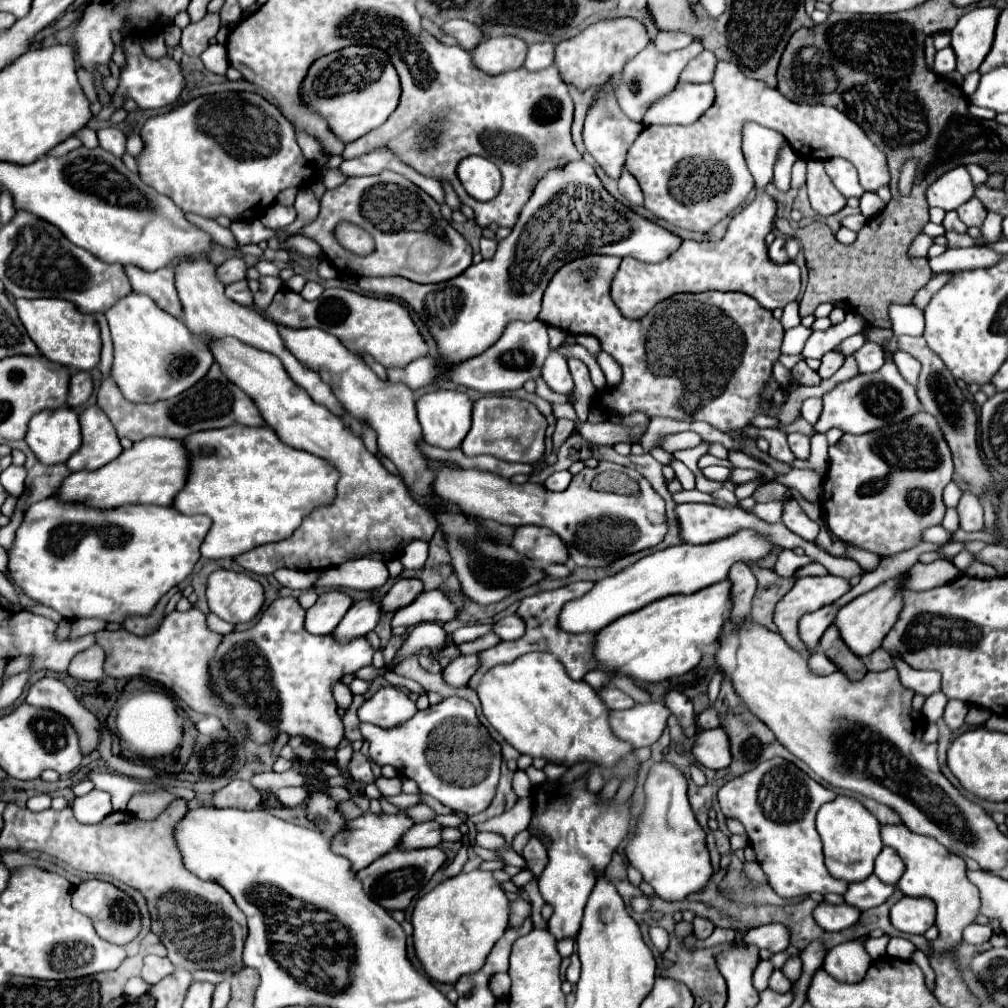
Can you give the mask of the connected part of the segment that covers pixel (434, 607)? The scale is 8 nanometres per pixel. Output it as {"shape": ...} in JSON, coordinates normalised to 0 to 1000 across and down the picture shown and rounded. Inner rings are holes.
{"shape":[[[431,584],[431,586],[421,586],[417,592],[413,592],[407,600],[403,602],[397,602],[389,616],[387,616],[387,622],[395,622],[395,620],[401,620],[401,622],[411,622],[411,620],[417,620],[417,618],[442,618],[442,616],[448,616],[452,614],[452,602],[450,598],[446,598],[446,594],[437,586],[437,584]]]}

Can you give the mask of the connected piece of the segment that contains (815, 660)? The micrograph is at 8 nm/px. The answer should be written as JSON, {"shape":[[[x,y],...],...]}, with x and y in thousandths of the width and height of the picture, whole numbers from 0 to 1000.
{"shape":[[[806,648],[806,650],[804,650],[804,662],[806,662],[806,666],[810,666],[812,670],[823,670],[823,668],[831,666],[831,660],[825,658],[817,648]]]}

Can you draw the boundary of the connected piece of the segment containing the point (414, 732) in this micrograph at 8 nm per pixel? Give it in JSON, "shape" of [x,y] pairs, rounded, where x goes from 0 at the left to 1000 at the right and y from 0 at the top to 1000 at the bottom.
{"shape":[[[444,691],[435,699],[415,705],[409,713],[389,723],[357,717],[357,727],[367,737],[367,753],[371,757],[393,761],[397,769],[411,773],[419,787],[431,791],[438,799],[464,809],[472,809],[486,801],[494,781],[498,747],[496,739],[474,715],[466,695]]]}

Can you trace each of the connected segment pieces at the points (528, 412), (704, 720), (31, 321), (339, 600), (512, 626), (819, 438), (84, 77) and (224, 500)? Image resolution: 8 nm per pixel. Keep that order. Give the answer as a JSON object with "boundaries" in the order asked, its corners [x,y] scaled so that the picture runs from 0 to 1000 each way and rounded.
{"boundaries":[[[[482,392],[470,400],[468,410],[468,426],[458,438],[456,445],[464,453],[472,451],[490,451],[500,457],[516,457],[530,461],[540,453],[540,430],[542,430],[542,414],[526,400],[510,394],[492,394]]],[[[700,703],[694,707],[694,719],[696,719],[696,723],[714,721],[714,709],[708,703]]],[[[16,297],[16,309],[28,332],[48,358],[65,362],[71,368],[89,368],[97,362],[101,338],[93,313],[79,311],[73,301],[63,297]]],[[[321,586],[317,588],[312,602],[306,604],[304,610],[304,626],[310,626],[312,630],[323,630],[329,628],[343,606],[349,602],[349,592],[341,586]]],[[[508,608],[490,618],[490,628],[496,630],[500,636],[510,636],[510,634],[516,634],[516,620],[518,620],[516,610]]],[[[819,430],[806,432],[806,449],[804,449],[802,457],[788,455],[784,461],[788,465],[806,463],[810,467],[817,467],[821,463],[821,436],[819,436]]],[[[77,66],[77,80],[79,80],[79,84],[81,84],[85,96],[93,102],[93,100],[97,98],[97,94],[95,94],[95,86],[93,86],[93,74],[91,74],[91,70],[83,70],[81,66]]],[[[228,422],[222,426],[198,428],[183,436],[183,441],[188,449],[190,469],[188,475],[173,495],[173,503],[185,511],[206,511],[210,513],[210,525],[206,527],[198,549],[204,555],[232,555],[252,543],[274,539],[288,533],[304,511],[308,511],[315,503],[323,503],[333,493],[333,479],[335,467],[323,455],[313,453],[310,449],[290,445],[288,441],[280,439],[278,434],[264,422],[260,424],[242,424],[242,422]]]]}

